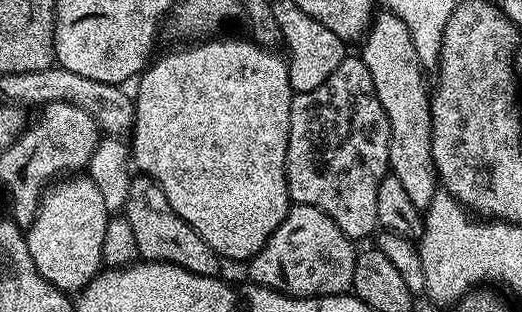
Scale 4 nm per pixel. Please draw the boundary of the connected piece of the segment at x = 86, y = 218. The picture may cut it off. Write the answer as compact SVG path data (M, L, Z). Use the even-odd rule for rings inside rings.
M67 176L52 182L43 192L33 224L25 230L29 256L33 256L37 272L58 290L85 289L103 266L101 244L108 217L105 200L101 200L101 192L90 176Z

